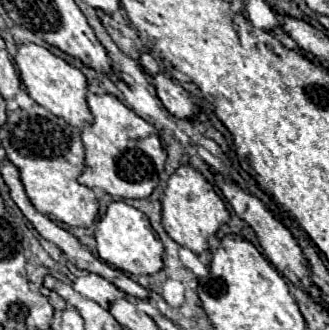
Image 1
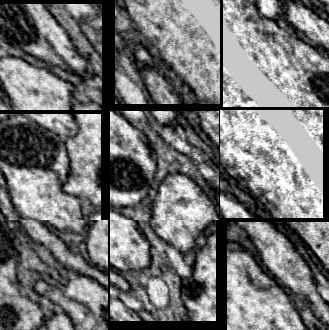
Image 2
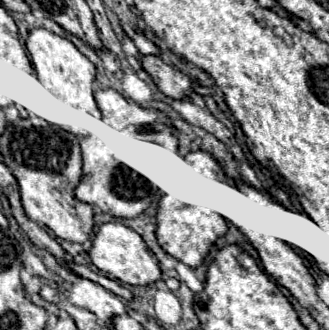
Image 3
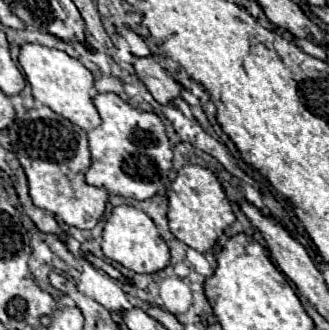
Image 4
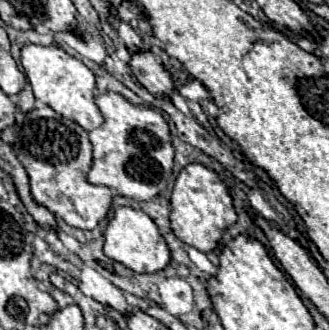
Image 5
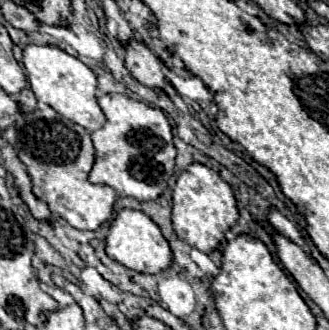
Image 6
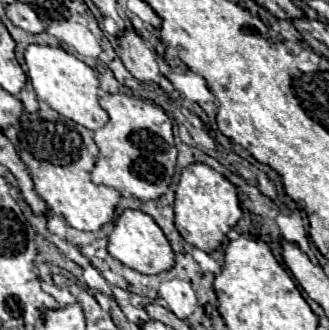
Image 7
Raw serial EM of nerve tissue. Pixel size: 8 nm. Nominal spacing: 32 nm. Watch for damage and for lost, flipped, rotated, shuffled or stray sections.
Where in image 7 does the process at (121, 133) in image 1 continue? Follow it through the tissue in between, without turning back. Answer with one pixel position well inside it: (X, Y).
(138, 155)

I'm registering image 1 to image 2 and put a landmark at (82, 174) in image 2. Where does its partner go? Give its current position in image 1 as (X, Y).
(101, 165)

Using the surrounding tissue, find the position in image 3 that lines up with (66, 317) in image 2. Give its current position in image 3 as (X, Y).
(70, 323)

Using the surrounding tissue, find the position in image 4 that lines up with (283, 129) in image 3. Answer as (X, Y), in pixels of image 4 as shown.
(277, 139)

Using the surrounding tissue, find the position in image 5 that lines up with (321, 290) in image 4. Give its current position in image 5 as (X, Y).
(321, 290)

